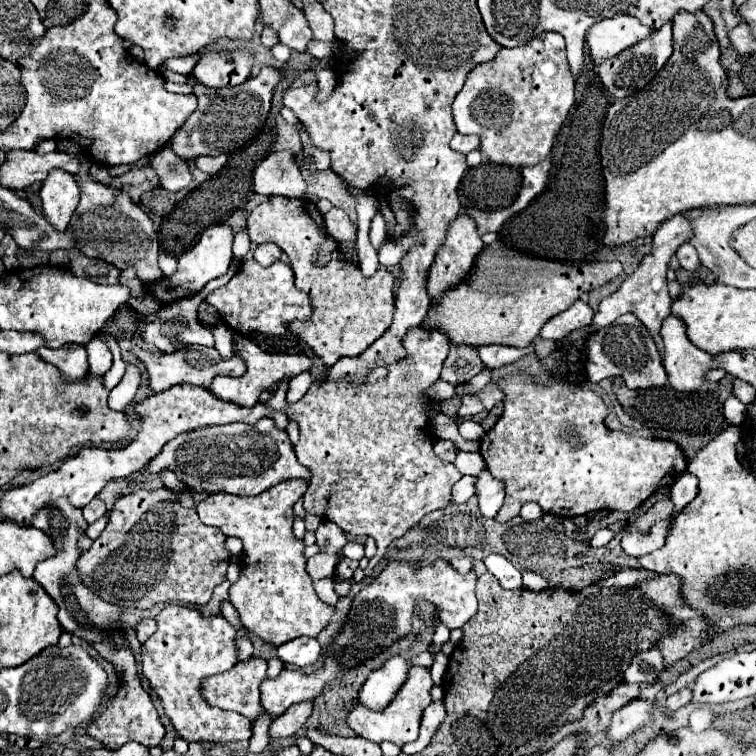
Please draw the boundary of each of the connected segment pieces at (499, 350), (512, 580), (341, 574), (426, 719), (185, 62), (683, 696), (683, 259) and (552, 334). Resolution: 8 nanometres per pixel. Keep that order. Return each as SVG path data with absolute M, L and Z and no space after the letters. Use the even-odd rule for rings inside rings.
M482 345L482 347L476 347L476 349L478 349L478 357L484 361L486 367L498 369L498 367L502 367L506 363L518 361L520 357L532 353L534 351L534 345L528 345L524 349L504 347L504 345Z
M492 553L484 559L484 563L486 563L488 571L498 577L498 581L504 589L520 589L522 587L520 571L516 571L516 567L506 557L502 557L498 553Z
M342 559L338 565L336 565L336 571L334 571L334 579L340 579L340 581L350 581L352 579L352 573L354 569L358 567L358 561L352 561L352 559Z
M436 701L436 703L430 703L424 713L422 713L422 721L420 721L420 735L414 743L408 743L402 747L404 753L420 753L430 737L436 733L436 729L440 727L440 721L444 721L446 717L446 709L444 709L444 703L442 701Z
M192 53L192 55L188 55L188 57L174 57L174 59L170 59L170 61L167 61L165 65L160 67L158 71L163 73L166 68L169 68L172 69L172 71L176 71L176 73L188 75L188 73L192 73L192 69L194 69L194 65L198 63L198 59L200 59L200 53Z
M684 687L684 689L672 693L672 695L666 699L666 707L668 707L668 711L676 711L676 709L684 707L686 703L690 703L690 699L692 699L692 689L690 689L690 687Z
M684 243L684 245L676 251L676 257L678 257L682 269L686 269L686 271L696 271L696 269L700 267L698 253L696 253L696 249L694 249L692 245L688 245L688 243Z
M582 299L574 301L566 311L558 313L556 317L552 317L548 323L546 323L541 330L541 336L544 339L550 339L550 341L560 341L564 339L568 333L576 331L576 329L582 329L586 325L592 323L592 317L594 317L594 311L588 303L584 303Z

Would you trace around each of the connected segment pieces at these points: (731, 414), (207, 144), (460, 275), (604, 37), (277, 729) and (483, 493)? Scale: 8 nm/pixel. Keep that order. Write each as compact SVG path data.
M726 399L723 415L732 425L740 425L744 415L746 415L746 405L740 399Z
M264 67L256 77L246 79L242 85L228 89L212 89L206 85L198 85L194 79L194 95L198 97L196 111L188 117L186 127L182 125L172 141L172 151L182 159L196 159L200 155L220 155L226 151L236 151L246 145L262 127L270 111L272 89L280 81L280 71L272 67Z
M460 211L458 217L448 225L444 245L438 249L436 261L430 265L430 271L428 271L428 293L430 293L430 297L438 299L444 293L444 289L450 289L450 287L458 285L460 281L464 281L464 277L472 269L474 259L476 259L476 255L480 253L482 247L484 247L484 243L480 239L478 231L476 231L476 221L466 211Z
M616 15L594 23L586 31L586 43L594 59L608 59L646 39L650 31L652 29L638 23L632 15Z
M312 701L306 703L296 703L290 705L282 715L278 715L272 725L270 725L270 739L284 739L284 737L292 737L312 715Z
M484 469L476 477L476 495L478 495L478 507L480 507L482 515L494 518L496 511L504 503L504 483L498 481L496 477L492 477L492 473L488 473L488 469Z

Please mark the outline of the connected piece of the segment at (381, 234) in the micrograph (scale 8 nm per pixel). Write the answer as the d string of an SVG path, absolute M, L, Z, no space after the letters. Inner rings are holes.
M378 213L378 215L372 219L372 225L370 225L370 243L372 243L372 247L378 251L378 249L382 247L382 243L384 243L384 239L386 239L384 219L382 219L382 215Z

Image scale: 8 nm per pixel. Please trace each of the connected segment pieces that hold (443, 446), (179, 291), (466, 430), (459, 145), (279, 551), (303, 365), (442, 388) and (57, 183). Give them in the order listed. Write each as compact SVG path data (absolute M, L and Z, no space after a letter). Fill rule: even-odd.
M437 439L434 442L434 453L442 459L442 461L454 461L456 459L456 453L458 453L458 449L456 449L456 445L449 440Z
M212 225L212 227L208 227L202 233L200 241L190 251L186 251L186 253L182 253L178 257L178 269L176 269L174 275L162 277L154 285L144 287L144 283L136 275L136 269L128 267L120 275L120 285L126 285L130 289L130 297L142 299L148 293L148 295L152 295L160 303L172 303L172 301L196 295L198 291L204 289L204 285L208 281L212 281L212 279L216 279L216 277L220 277L220 275L224 275L228 271L228 267L232 263L232 239L234 239L234 233L232 233L232 229L228 225ZM158 285L166 285L166 287L162 287L162 293L158 293Z
M465 420L458 427L460 435L464 439L480 439L484 435L484 429L479 423L472 420Z
M456 133L450 142L450 147L460 153L470 153L474 149L480 149L480 141L476 135L462 135Z
M288 479L254 497L226 493L208 495L196 507L204 525L218 527L228 537L240 537L244 541L242 573L230 587L230 603L252 635L276 646L294 637L316 638L334 613L334 607L328 607L316 595L312 579L306 573L306 559L302 555L304 543L292 535L292 507L306 493L306 487L308 481L304 479Z
M248 337L232 338L234 352L238 357L242 357L250 371L246 375L239 378L231 378L228 376L216 376L209 389L218 399L224 401L232 401L236 405L244 405L244 407L252 407L258 403L258 397L264 389L268 389L272 383L282 381L282 379L292 379L304 371L312 369L312 359L306 355L274 355L274 353L264 353L260 351L260 347L256 347L256 343Z
M436 381L432 387L428 390L428 397L430 399L446 400L451 398L455 394L455 387L448 385L446 381Z
M62 169L50 171L40 189L42 213L56 231L64 231L80 201L80 187L74 177Z

